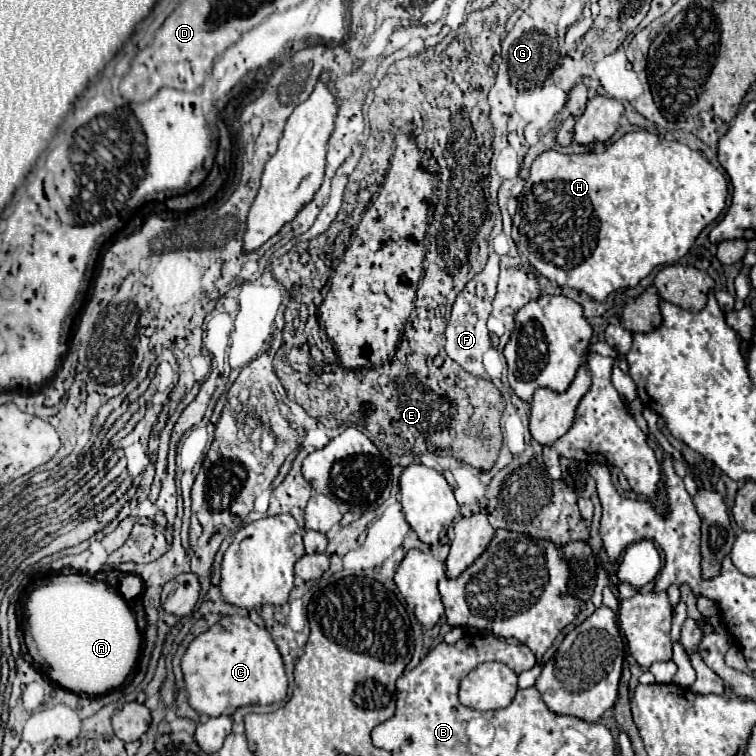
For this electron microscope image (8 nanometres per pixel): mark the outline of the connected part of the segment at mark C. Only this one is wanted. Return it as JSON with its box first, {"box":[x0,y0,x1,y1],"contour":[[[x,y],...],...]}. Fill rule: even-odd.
{"box":[182,617,288,717],"contour":[[[222,617],[208,631],[198,635],[182,657],[182,673],[190,705],[208,717],[222,715],[228,707],[268,705],[286,697],[288,679],[282,655],[266,627],[258,627],[248,617]]]}

